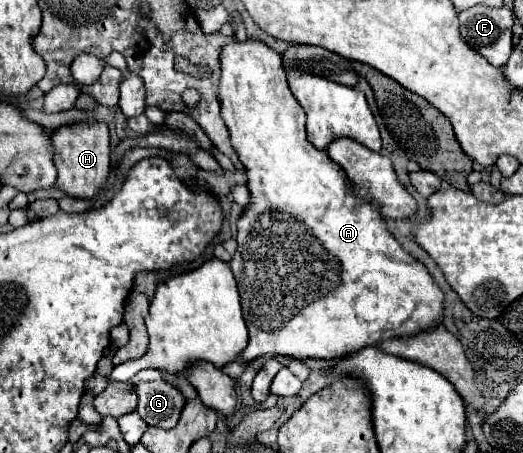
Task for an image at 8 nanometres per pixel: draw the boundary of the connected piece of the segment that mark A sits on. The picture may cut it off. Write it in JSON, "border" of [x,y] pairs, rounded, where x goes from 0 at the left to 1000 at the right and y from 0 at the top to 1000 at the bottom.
{"border":[[[451,91],[424,108],[421,135],[424,135],[424,174],[421,174],[417,210],[421,210],[421,227],[424,227],[424,263],[432,267],[432,280],[440,289],[444,325],[451,329],[467,373],[470,373],[470,408],[478,422],[478,448],[467,461],[463,479],[455,483],[455,519],[451,519],[455,550],[440,576],[440,589],[451,607],[459,660],[463,660],[467,709],[478,731],[478,757],[463,775],[463,792],[470,801],[486,797],[489,788],[505,788],[505,784],[543,784],[554,792],[642,792],[662,779],[681,779],[696,766],[711,766],[738,744],[746,748],[746,744],[792,740],[799,731],[822,726],[834,713],[841,713],[845,642],[837,642],[837,634],[830,634],[830,616],[822,616],[822,603],[815,598],[815,589],[803,585],[792,567],[776,563],[776,554],[769,554],[769,541],[738,506],[738,492],[723,466],[723,453],[707,453],[704,444],[677,435],[673,408],[662,395],[658,377],[646,369],[646,360],[639,360],[623,333],[608,333],[585,307],[585,280],[581,280],[585,249],[566,227],[566,214],[551,196],[547,157],[539,148],[539,126],[497,91]]]}

